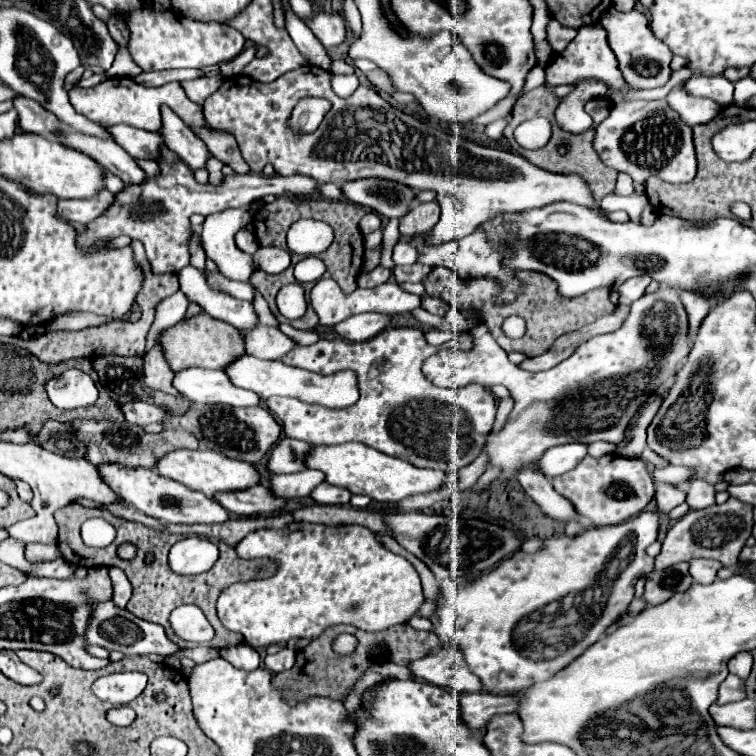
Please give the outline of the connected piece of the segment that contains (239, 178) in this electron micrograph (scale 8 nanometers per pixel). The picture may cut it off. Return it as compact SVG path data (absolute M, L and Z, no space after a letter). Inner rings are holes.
M166 148L160 152L160 160L156 160L160 166L160 178L152 176L146 178L140 184L126 184L120 192L116 192L114 204L106 208L104 214L100 214L96 220L92 220L82 234L78 234L76 244L80 248L90 248L96 244L96 240L110 240L116 236L130 236L132 240L140 240L144 244L148 262L152 266L152 272L180 272L184 266L190 264L190 238L194 234L194 226L190 224L192 214L214 214L228 208L246 208L254 200L262 200L264 196L282 196L282 194L296 194L296 196L314 196L318 184L308 176L262 176L262 174L232 174L226 176L220 184L200 184L192 176L192 170L188 164L182 164L180 156Z

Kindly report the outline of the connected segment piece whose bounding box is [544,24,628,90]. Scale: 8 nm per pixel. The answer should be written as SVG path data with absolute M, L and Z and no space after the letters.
M590 24L578 30L578 36L568 44L568 48L552 58L552 62L544 68L546 72L546 84L548 86L560 86L560 84L572 84L580 78L600 78L608 84L608 88L628 88L622 80L622 74L616 68L614 52L610 50L606 42L606 32L600 24Z

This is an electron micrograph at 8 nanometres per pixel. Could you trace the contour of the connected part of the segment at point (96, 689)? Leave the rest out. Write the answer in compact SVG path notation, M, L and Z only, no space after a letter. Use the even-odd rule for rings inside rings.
M140 672L126 675L108 675L98 678L91 686L93 693L102 701L114 706L124 706L140 696L146 688L148 677Z

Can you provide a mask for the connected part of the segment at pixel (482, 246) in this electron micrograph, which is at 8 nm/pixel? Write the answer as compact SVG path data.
M482 230L464 236L454 242L454 260L452 260L452 272L460 278L476 278L476 276L490 276L494 280L500 280L504 290L496 298L498 304L508 304L518 294L518 282L514 278L514 272L504 268L500 264L500 254L496 254L494 246L486 242L486 236Z

